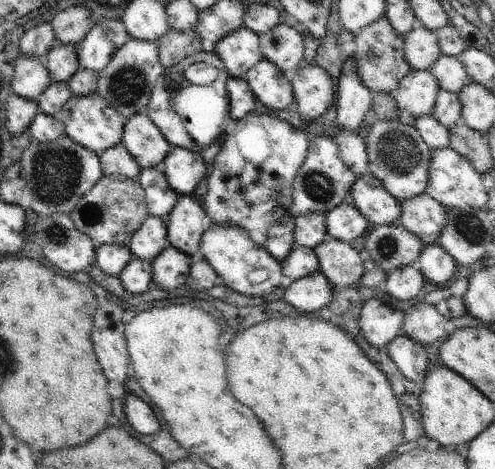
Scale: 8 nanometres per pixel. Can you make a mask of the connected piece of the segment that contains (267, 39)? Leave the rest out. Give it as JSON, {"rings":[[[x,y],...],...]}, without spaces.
{"rings":[[[282,19],[271,31],[260,35],[259,39],[264,57],[283,72],[295,69],[301,59],[304,59],[306,45],[303,35],[297,29],[286,25]]]}

